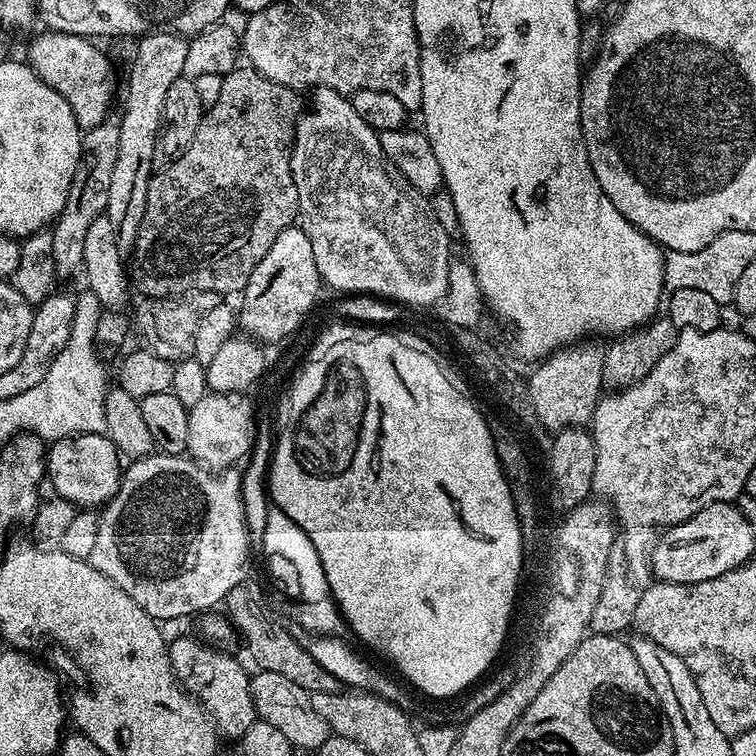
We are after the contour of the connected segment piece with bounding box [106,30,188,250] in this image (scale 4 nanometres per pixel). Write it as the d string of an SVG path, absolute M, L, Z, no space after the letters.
M153 30L139 37L132 65L128 68L128 93L124 96L124 117L118 123L118 162L110 177L110 198L106 198L106 214L116 231L116 245L131 249L136 241L142 214L146 214L146 190L154 175L154 150L160 133L162 106L170 82L184 76L188 40L171 30Z

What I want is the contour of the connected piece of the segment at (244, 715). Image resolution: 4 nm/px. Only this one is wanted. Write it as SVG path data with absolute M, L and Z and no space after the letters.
M180 636L168 644L168 657L172 660L172 674L185 692L191 692L199 700L204 711L216 723L221 737L242 738L246 730L258 719L254 698L251 696L250 672L247 672L228 650L209 646L203 639L191 640Z

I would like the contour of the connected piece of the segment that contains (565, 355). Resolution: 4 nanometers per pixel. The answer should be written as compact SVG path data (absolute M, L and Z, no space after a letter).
M581 342L570 344L567 348L559 348L551 356L541 359L533 367L537 368L533 370L532 377L527 377L528 401L532 403L534 414L542 422L544 428L549 430L579 428L591 421L604 388L604 348L592 343L596 342Z

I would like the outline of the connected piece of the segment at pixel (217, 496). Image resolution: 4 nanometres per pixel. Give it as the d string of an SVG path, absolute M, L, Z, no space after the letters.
M167 454L144 456L141 460L131 461L123 469L119 490L112 495L107 504L103 505L100 512L98 538L92 547L94 556L97 556L94 563L102 574L106 574L106 578L110 578L110 582L122 586L122 590L126 590L126 594L130 594L130 598L134 598L134 602L138 602L138 606L142 606L142 610L146 610L146 614L150 614L153 620L165 622L164 620L176 620L179 616L194 615L195 617L197 614L215 609L225 603L230 590L238 586L238 582L249 579L248 550L250 550L250 543L247 526L244 524L243 498L240 496L241 473L236 471L235 467L231 467L215 472L205 468L203 464L196 463L187 455L170 456Z

